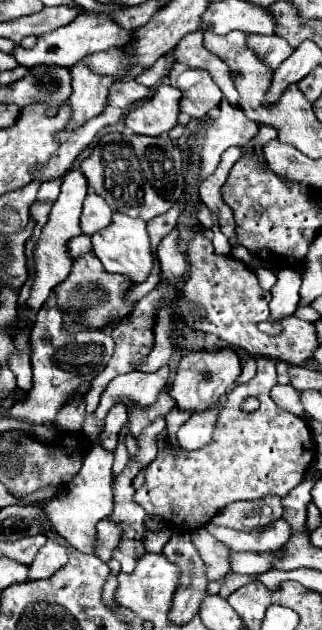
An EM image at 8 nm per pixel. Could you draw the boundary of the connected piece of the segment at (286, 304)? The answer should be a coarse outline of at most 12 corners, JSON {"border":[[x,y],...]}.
{"border":[[281,269],[271,289],[267,335],[281,331],[281,319],[295,313],[301,277]]}

